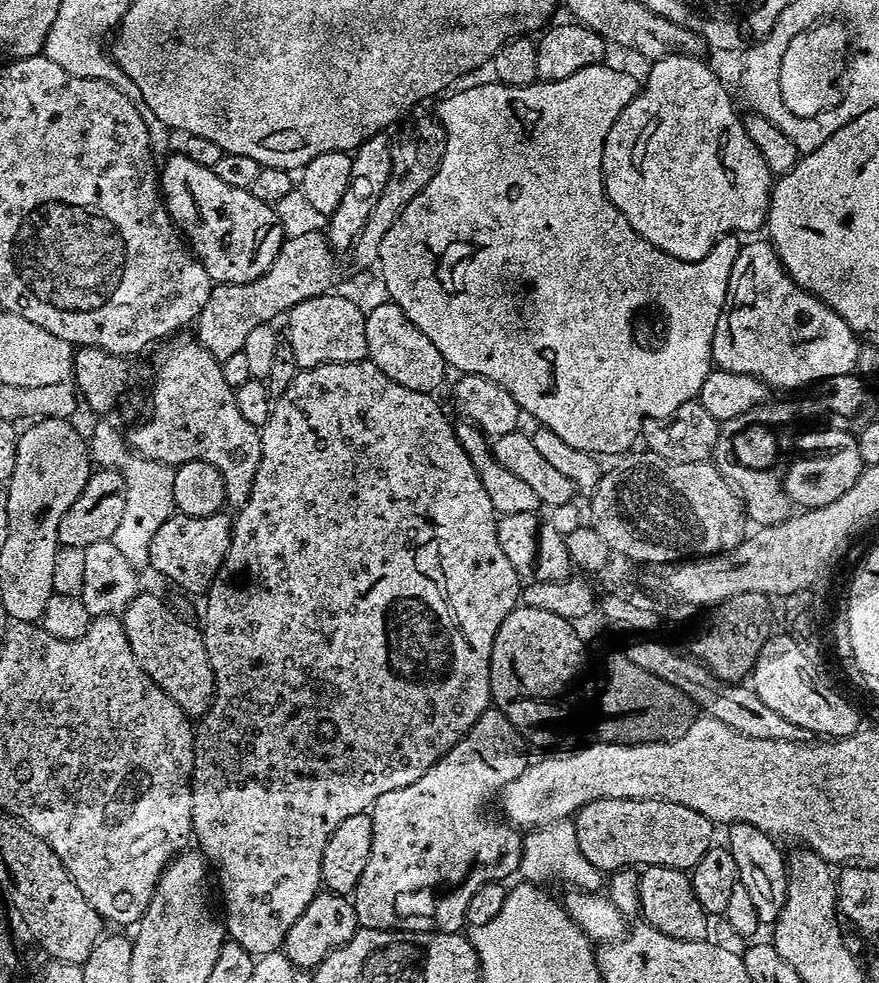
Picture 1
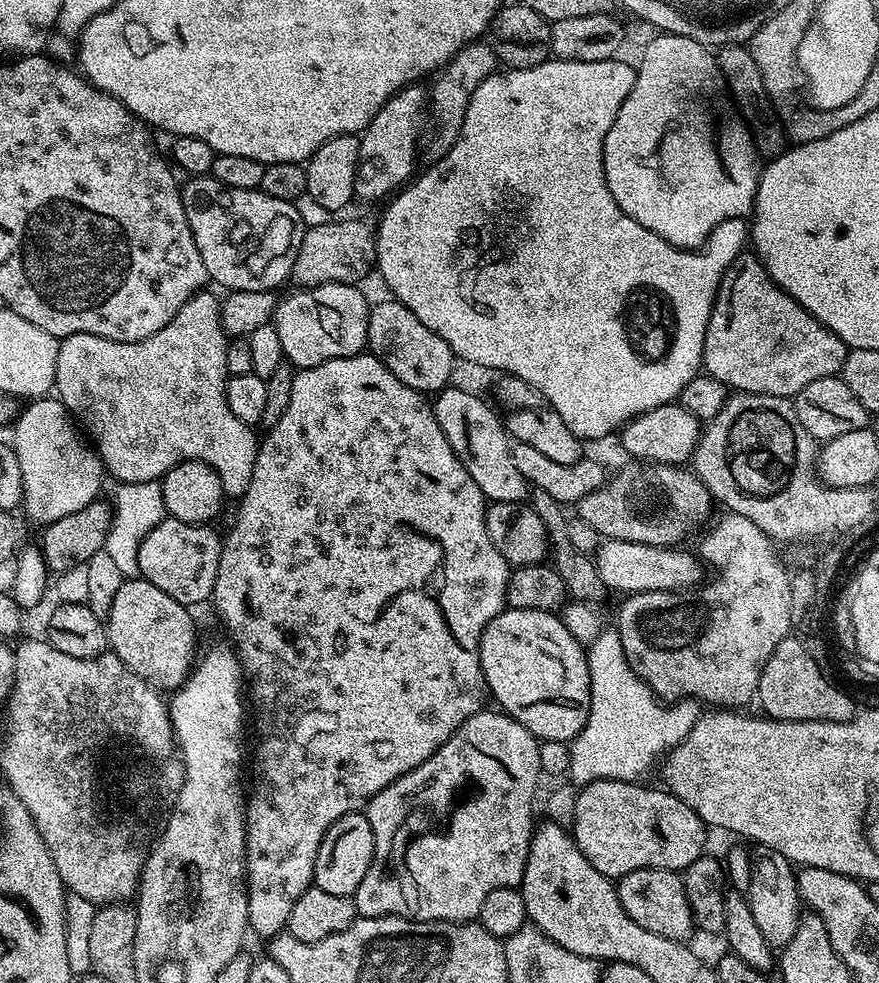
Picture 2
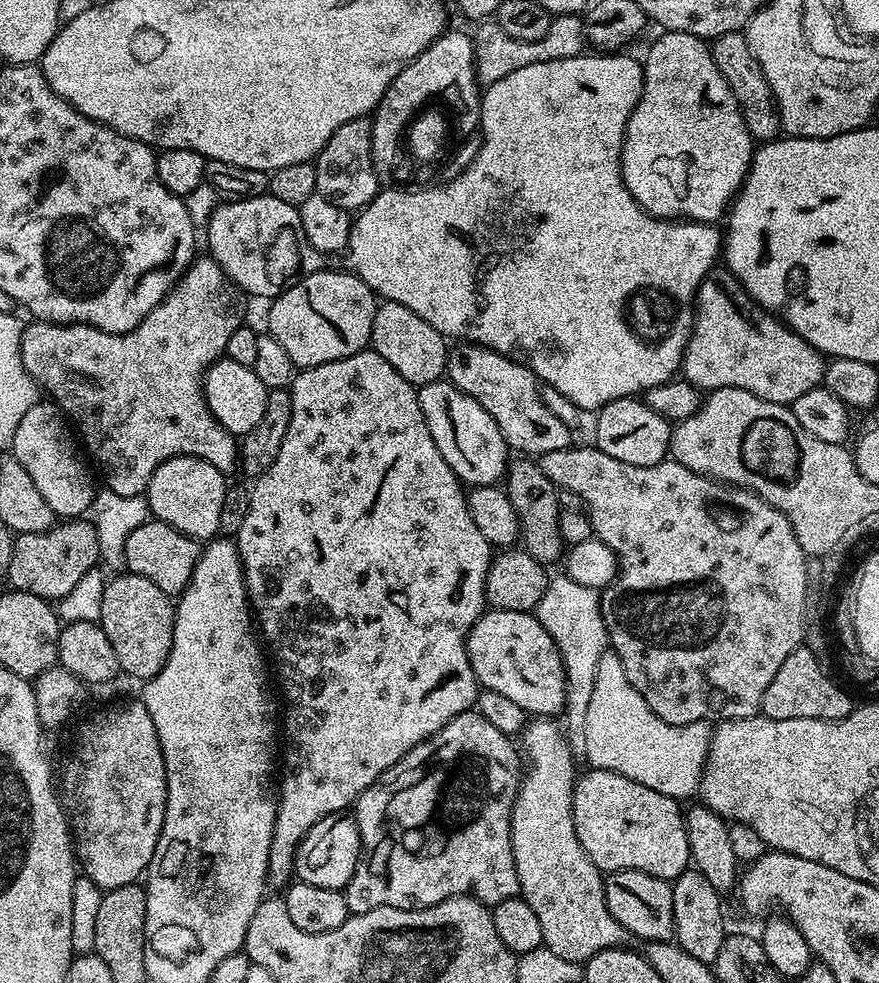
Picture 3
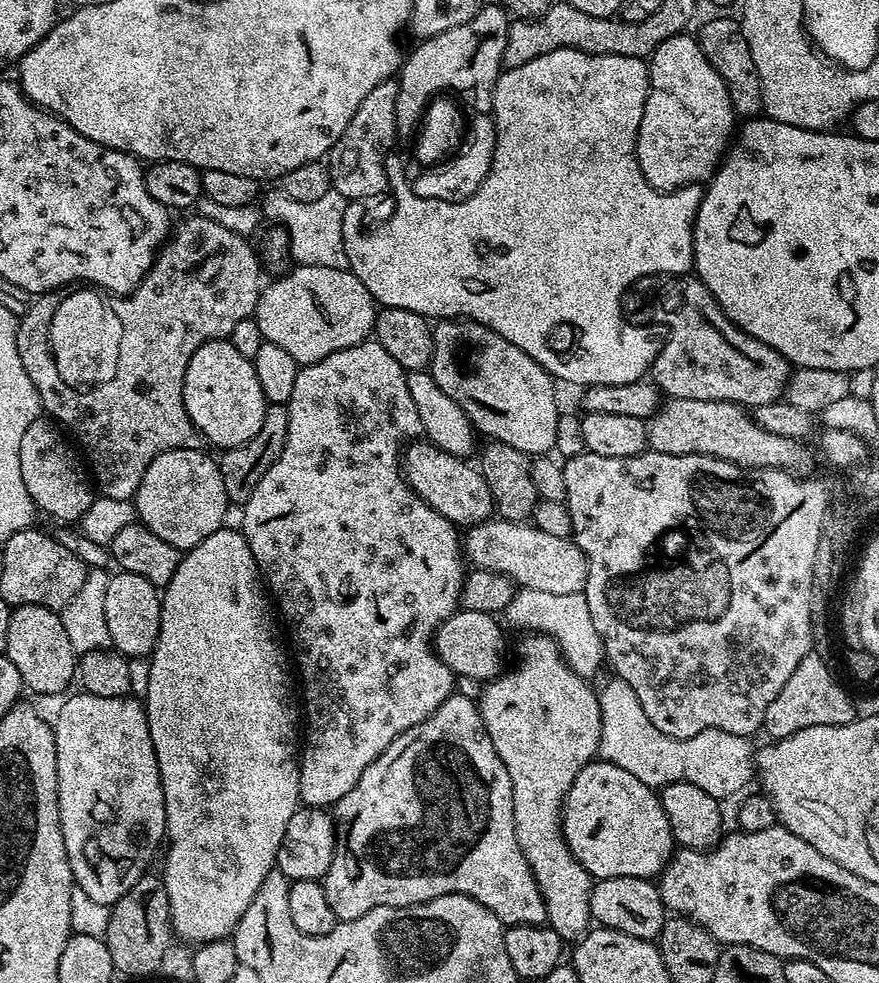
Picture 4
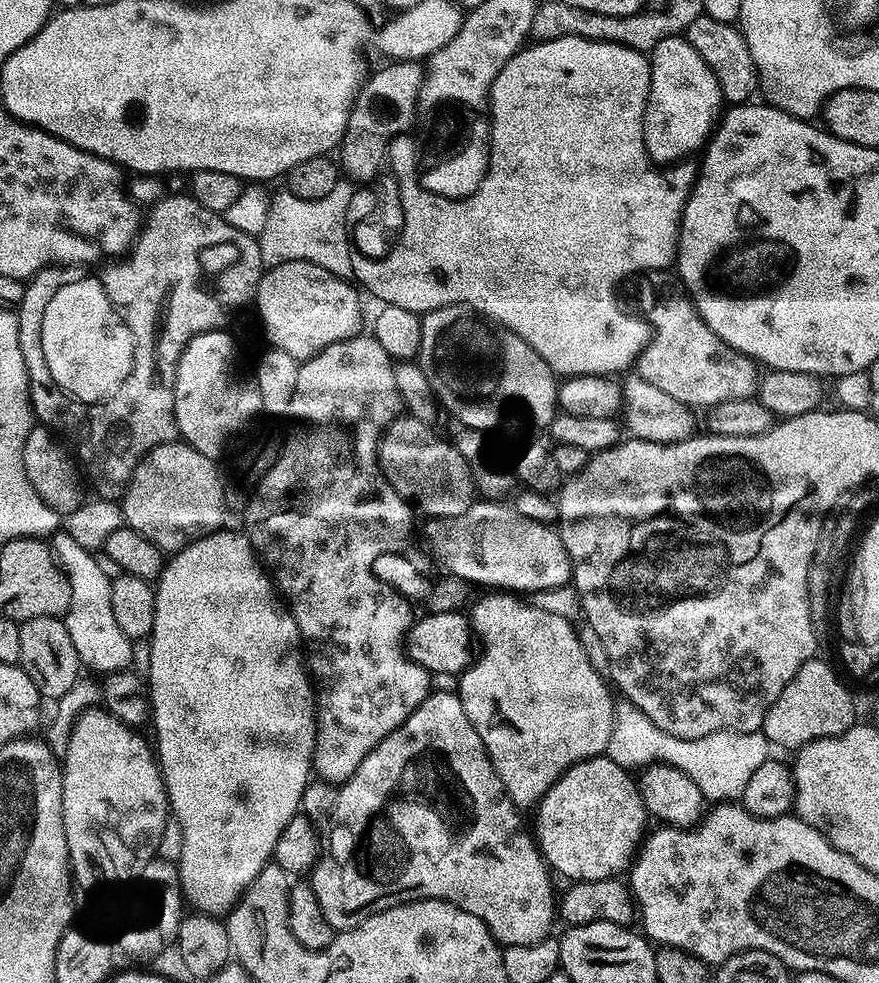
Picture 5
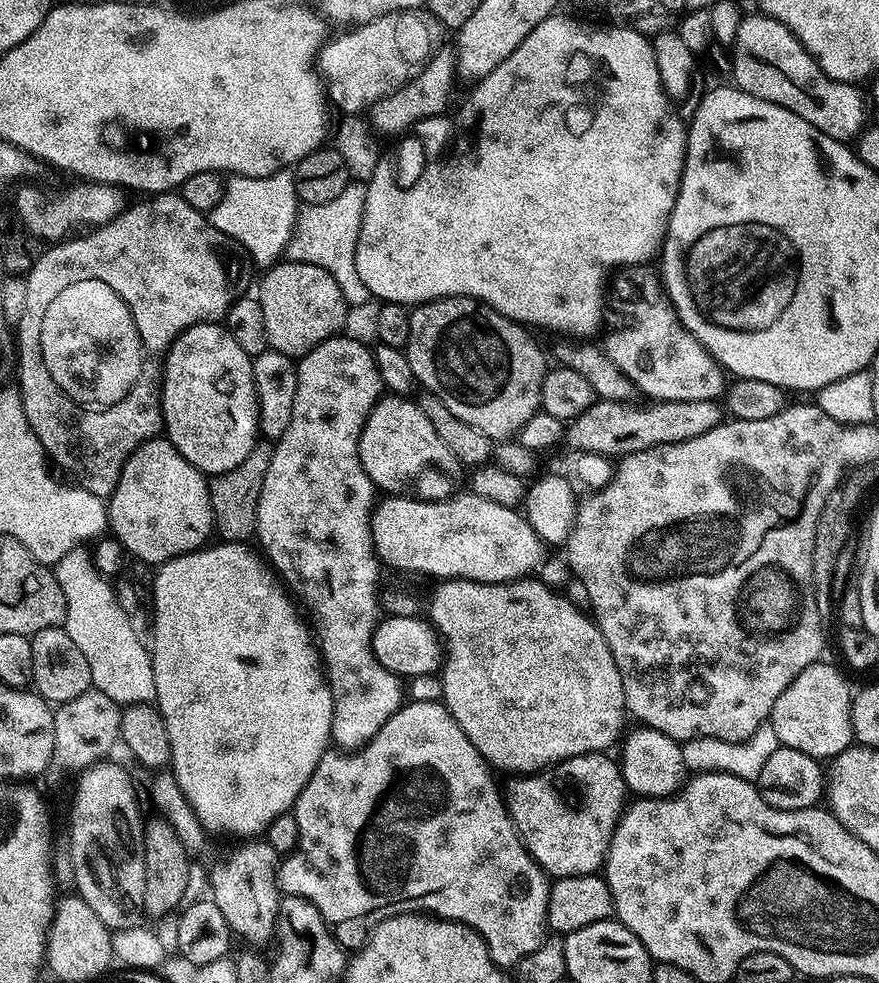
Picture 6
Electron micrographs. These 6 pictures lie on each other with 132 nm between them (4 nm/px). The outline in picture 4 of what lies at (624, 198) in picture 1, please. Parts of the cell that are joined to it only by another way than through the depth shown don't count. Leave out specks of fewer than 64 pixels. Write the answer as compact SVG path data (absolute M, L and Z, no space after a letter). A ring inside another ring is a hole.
M688 35L666 38L647 61L648 97L638 126L636 157L646 182L662 192L707 181L720 167L734 136L734 113L726 82L706 62L699 39Z

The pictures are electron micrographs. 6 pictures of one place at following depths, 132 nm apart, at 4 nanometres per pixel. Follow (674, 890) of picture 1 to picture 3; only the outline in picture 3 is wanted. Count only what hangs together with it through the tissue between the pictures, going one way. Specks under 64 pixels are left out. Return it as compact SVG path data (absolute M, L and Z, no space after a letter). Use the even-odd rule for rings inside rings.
M622 870L621 872L610 872L604 876L604 893L606 894L606 906L610 906L610 914L623 926L629 937L640 939L640 942L651 942L654 940L671 941L676 927L674 926L674 894L671 883L662 878L654 878L645 872L638 870Z

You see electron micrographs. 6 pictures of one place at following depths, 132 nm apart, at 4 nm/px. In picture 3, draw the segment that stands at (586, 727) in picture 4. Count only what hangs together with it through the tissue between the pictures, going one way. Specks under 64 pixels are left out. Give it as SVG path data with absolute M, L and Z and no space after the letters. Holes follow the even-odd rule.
M536 718L531 722L533 724L524 732L524 744L522 740L522 752L527 760L526 775L520 781L520 790L512 807L512 849L520 896L528 903L530 910L534 910L534 915L542 925L543 947L558 954L558 958L583 965L602 950L627 945L630 937L614 914L610 914L610 906L606 906L604 876L594 866L594 862L590 862L586 850L582 850L582 842L578 842L578 834L574 830L572 790L578 778L568 737L561 725L555 724L555 719Z

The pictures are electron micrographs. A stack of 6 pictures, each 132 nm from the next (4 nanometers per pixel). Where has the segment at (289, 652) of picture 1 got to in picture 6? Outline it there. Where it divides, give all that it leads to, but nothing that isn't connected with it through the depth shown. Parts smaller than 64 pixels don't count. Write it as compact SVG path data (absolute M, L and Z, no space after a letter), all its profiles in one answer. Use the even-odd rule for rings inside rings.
M348 334L331 336L326 342L310 349L305 356L299 357L296 373L298 374L298 390L294 394L294 414L290 418L290 426L286 426L286 434L282 434L279 440L275 441L270 467L266 469L266 482L262 482L262 498L258 498L255 539L260 540L261 546L259 545L259 547L262 549L267 563L275 569L281 581L297 597L300 595L304 599L310 620L310 615L312 615L311 623L314 625L315 639L318 641L322 667L328 677L328 684L332 688L332 740L340 743L337 745L341 749L355 750L368 744L374 738L374 734L378 734L378 730L382 730L382 726L386 726L388 719L399 710L405 699L404 692L400 689L401 677L383 668L378 662L378 658L374 658L372 653L372 635L378 623L378 581L376 582L376 579L379 578L380 572L382 573L382 565L376 559L376 552L372 549L370 515L374 507L374 499L372 500L374 485L360 461L360 435L366 426L366 418L370 414L370 410L380 399L385 387L378 374L378 366L372 357L372 348L364 345L360 340L351 340Z

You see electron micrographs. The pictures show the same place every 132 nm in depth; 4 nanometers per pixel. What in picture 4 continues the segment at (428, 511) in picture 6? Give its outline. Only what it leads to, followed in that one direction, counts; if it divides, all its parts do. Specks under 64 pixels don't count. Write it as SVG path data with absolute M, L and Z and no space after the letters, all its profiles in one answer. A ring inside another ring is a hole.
M489 518L482 524L473 524L463 533L462 548L475 567L508 576L521 588L574 594L583 593L588 581L588 559L575 539L542 534L542 530L524 522Z

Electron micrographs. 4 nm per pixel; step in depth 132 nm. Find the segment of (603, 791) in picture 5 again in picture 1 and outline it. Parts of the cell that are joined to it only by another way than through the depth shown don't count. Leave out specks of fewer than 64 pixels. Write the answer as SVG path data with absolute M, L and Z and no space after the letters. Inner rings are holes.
M602 798L582 806L574 817L578 846L588 862L604 874L629 866L670 866L691 870L698 858L713 847L713 821L690 806L678 806L669 800L627 800Z

